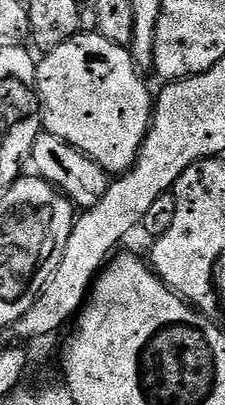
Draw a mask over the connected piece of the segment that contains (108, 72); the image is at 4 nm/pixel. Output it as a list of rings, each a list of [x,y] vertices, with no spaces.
[[[80,32],[77,36],[67,39],[63,47],[55,47],[44,54],[45,58],[37,61],[37,95],[41,98],[41,123],[44,132],[57,136],[59,139],[73,145],[81,153],[85,153],[99,167],[105,169],[109,175],[120,175],[133,168],[137,164],[137,157],[141,154],[141,145],[145,142],[145,137],[149,134],[149,127],[153,123],[153,114],[155,112],[155,97],[151,92],[149,94],[149,85],[140,77],[139,66],[133,59],[132,52],[126,46],[111,43],[107,38],[102,37],[100,33]]]

